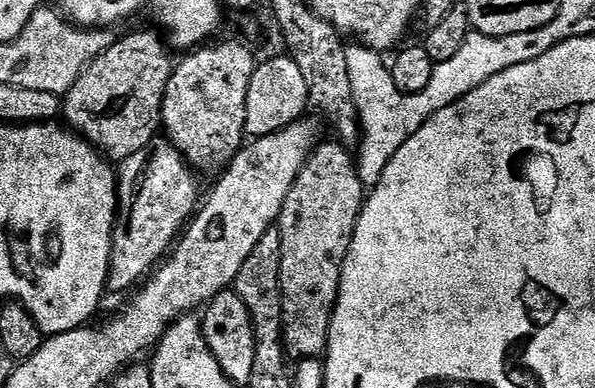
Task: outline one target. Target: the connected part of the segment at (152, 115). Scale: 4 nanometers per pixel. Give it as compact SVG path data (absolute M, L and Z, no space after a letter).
M133 31L118 43L110 42L63 96L64 122L77 129L86 127L89 142L113 161L144 151L159 135L163 99L175 59L154 31Z

